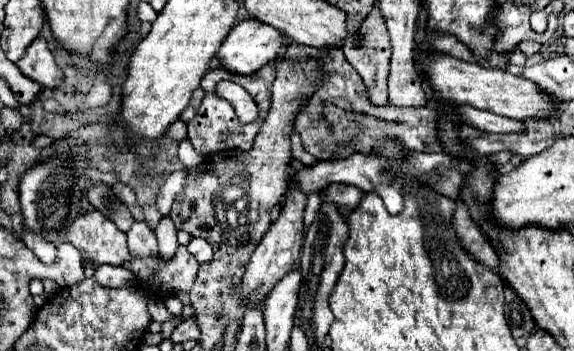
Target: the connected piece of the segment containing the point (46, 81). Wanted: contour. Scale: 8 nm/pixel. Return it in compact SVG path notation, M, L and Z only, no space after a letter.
M38 36L24 52L22 56L22 72L24 76L32 78L34 82L46 86L46 88L58 88L64 80L62 70L56 66L56 60L52 52L48 50L48 44L42 36Z

